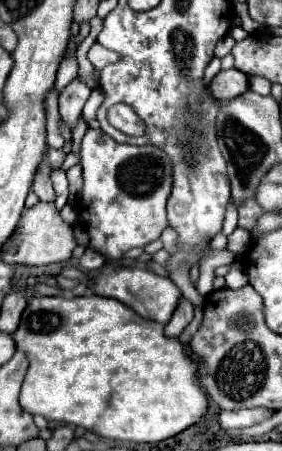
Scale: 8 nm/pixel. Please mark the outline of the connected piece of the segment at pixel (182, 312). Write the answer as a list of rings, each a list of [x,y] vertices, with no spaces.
[[[181,298],[171,320],[169,320],[169,324],[165,326],[165,334],[179,336],[183,332],[183,328],[191,322],[191,318],[193,318],[193,304],[187,298]]]

